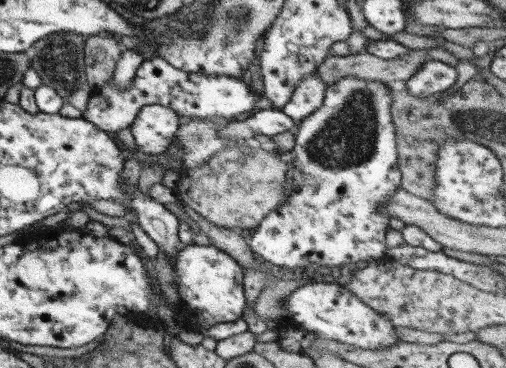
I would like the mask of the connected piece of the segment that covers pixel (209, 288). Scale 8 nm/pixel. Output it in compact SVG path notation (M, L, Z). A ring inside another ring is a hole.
M188 245L178 253L175 282L180 296L179 307L174 312L182 328L194 328L207 336L207 329L216 324L226 324L242 319L246 296L242 282L242 267L223 250L214 245ZM195 318L196 324L190 323Z

